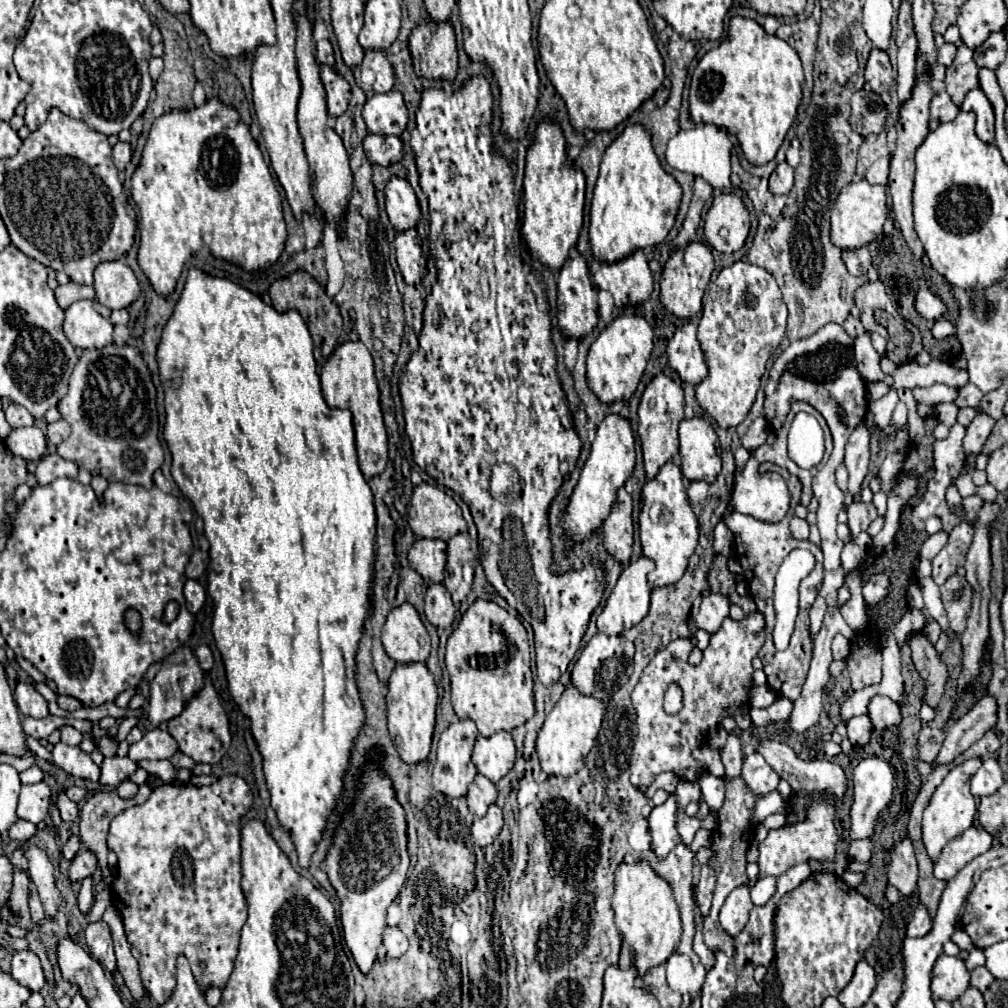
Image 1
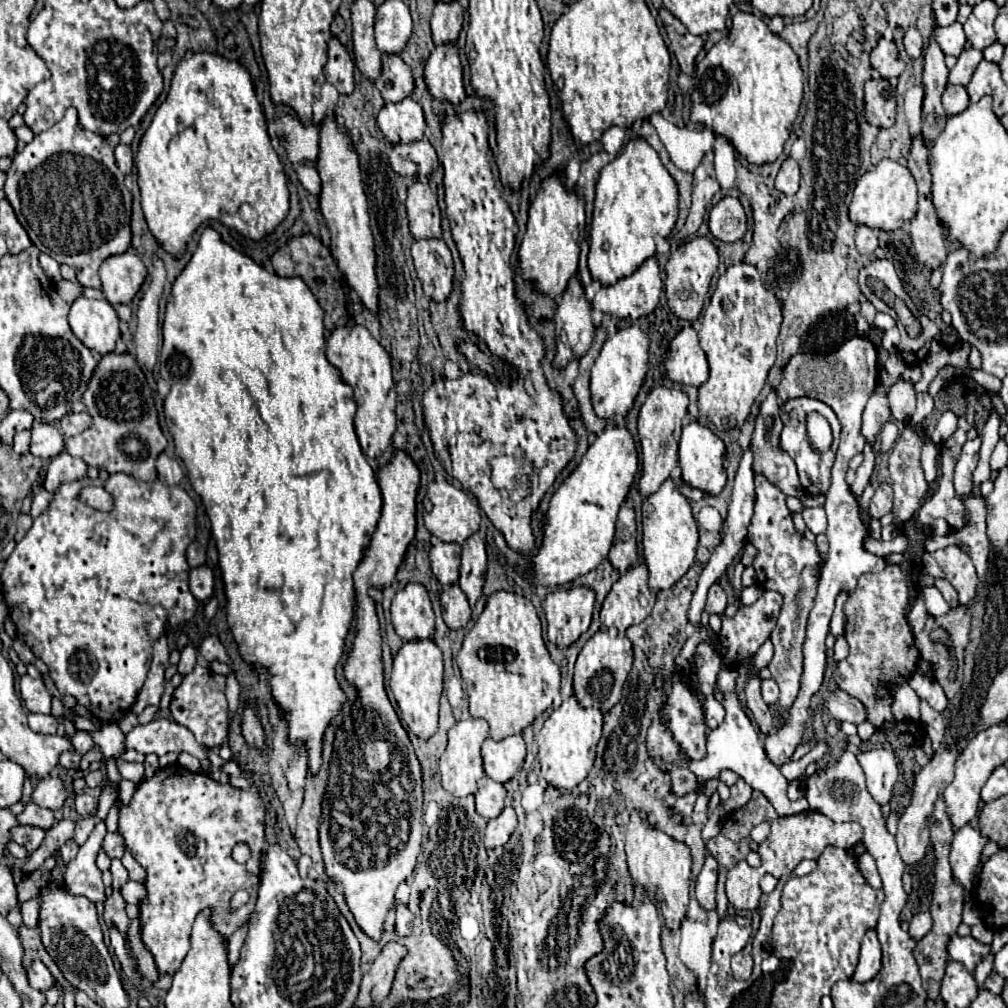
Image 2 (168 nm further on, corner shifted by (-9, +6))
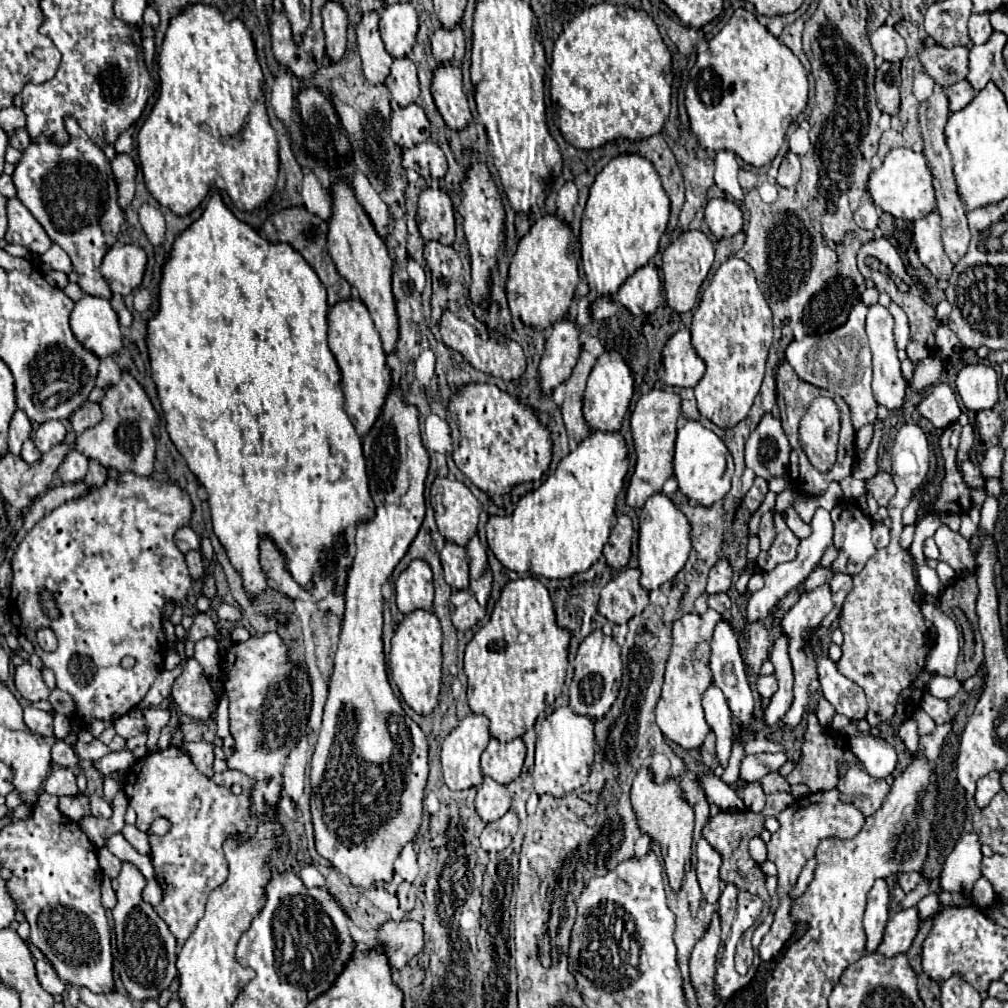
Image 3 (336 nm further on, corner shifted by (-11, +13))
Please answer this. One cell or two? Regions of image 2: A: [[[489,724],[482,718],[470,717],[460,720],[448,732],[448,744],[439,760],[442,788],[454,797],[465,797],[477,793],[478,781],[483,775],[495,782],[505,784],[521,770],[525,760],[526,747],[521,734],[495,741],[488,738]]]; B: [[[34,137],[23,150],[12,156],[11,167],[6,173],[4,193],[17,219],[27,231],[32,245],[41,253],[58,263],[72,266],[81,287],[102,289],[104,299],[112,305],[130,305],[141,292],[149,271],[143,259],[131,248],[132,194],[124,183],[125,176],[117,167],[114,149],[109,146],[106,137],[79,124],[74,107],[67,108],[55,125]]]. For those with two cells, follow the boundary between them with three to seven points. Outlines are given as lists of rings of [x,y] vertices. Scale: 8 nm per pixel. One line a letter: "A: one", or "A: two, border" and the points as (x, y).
A: two, border (487, 737), (482, 742), (480, 749), (482, 767), (485, 774)
B: two, border (130, 248), (121, 253), (110, 255), (98, 267), (97, 274), (102, 288)

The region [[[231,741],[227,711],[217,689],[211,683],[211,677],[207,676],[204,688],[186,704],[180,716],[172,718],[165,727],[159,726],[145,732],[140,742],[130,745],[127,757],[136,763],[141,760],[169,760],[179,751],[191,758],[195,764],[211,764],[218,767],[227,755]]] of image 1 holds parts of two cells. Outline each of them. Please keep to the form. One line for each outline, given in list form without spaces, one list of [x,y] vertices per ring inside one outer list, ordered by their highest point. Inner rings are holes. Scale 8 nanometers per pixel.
[[[209,676],[205,677],[204,688],[186,704],[180,716],[172,718],[165,727],[176,740],[178,751],[191,758],[195,764],[211,764],[218,767],[231,746],[229,717]]]
[[[155,727],[145,732],[142,740],[130,745],[128,758],[134,762],[141,760],[169,760],[178,751],[178,744],[166,727]]]

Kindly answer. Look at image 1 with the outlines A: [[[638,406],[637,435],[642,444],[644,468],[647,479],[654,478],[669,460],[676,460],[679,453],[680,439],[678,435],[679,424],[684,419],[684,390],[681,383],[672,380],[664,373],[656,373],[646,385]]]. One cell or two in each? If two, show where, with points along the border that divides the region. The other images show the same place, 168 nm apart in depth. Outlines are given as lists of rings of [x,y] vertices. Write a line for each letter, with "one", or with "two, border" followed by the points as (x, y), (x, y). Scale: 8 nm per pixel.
A: one

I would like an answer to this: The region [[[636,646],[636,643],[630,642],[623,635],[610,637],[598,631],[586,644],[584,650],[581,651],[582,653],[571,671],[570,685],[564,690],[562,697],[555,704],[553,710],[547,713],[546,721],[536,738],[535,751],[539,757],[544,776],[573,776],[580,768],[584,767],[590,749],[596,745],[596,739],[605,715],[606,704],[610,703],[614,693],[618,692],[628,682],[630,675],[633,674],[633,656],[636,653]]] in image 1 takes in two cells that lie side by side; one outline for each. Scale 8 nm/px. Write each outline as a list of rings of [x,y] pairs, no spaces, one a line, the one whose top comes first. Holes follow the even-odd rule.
[[[598,631],[576,660],[574,669],[571,671],[571,683],[582,694],[595,696],[605,704],[610,703],[614,693],[618,692],[633,674],[633,656],[636,653],[636,646],[636,643],[630,642],[623,635],[610,637]]]
[[[572,683],[564,690],[553,710],[547,713],[535,742],[544,776],[573,776],[584,767],[590,749],[596,745],[606,704],[595,696],[582,694]]]

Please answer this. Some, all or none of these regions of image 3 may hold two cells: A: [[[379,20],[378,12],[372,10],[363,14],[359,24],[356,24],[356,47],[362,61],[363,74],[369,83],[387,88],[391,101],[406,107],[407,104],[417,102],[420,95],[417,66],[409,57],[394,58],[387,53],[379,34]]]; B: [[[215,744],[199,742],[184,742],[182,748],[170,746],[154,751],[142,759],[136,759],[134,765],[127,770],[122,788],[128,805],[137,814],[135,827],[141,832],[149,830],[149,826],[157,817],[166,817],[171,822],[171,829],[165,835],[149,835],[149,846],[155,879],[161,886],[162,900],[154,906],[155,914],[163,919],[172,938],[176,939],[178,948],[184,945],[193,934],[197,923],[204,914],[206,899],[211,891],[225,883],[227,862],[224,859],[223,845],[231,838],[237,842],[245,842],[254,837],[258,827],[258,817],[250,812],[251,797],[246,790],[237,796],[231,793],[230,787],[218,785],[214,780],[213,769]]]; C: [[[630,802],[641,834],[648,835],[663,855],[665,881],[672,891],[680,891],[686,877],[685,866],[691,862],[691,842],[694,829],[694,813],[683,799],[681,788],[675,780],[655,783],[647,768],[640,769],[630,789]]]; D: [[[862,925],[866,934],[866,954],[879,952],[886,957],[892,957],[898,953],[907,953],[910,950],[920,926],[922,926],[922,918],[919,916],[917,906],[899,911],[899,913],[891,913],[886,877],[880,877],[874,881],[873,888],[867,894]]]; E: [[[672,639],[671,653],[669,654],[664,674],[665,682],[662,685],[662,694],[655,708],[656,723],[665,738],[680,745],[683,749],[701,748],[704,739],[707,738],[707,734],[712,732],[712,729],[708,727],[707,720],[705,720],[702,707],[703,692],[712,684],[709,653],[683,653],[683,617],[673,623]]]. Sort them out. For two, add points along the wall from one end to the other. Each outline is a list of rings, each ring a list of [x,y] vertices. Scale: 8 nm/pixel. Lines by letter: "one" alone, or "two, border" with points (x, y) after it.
A: two, border (393, 57), (388, 71), (382, 85)
B: two, border (182, 748), (199, 770), (212, 777)
C: one
D: two, border (891, 913), (883, 927), (882, 940), (878, 945), (878, 951)
E: one

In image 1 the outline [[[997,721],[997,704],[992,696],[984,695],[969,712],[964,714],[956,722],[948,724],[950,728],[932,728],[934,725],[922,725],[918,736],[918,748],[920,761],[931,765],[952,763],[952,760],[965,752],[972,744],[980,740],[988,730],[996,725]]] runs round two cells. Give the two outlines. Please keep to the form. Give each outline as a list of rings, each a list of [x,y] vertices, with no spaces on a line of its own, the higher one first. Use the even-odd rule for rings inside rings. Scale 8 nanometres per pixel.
[[[984,695],[969,712],[944,728],[945,739],[935,765],[952,763],[952,760],[980,740],[996,725],[997,704],[992,696]]]
[[[922,725],[918,736],[918,748],[920,761],[935,765],[938,753],[941,750],[941,744],[945,739],[944,728],[932,728],[934,725]]]

